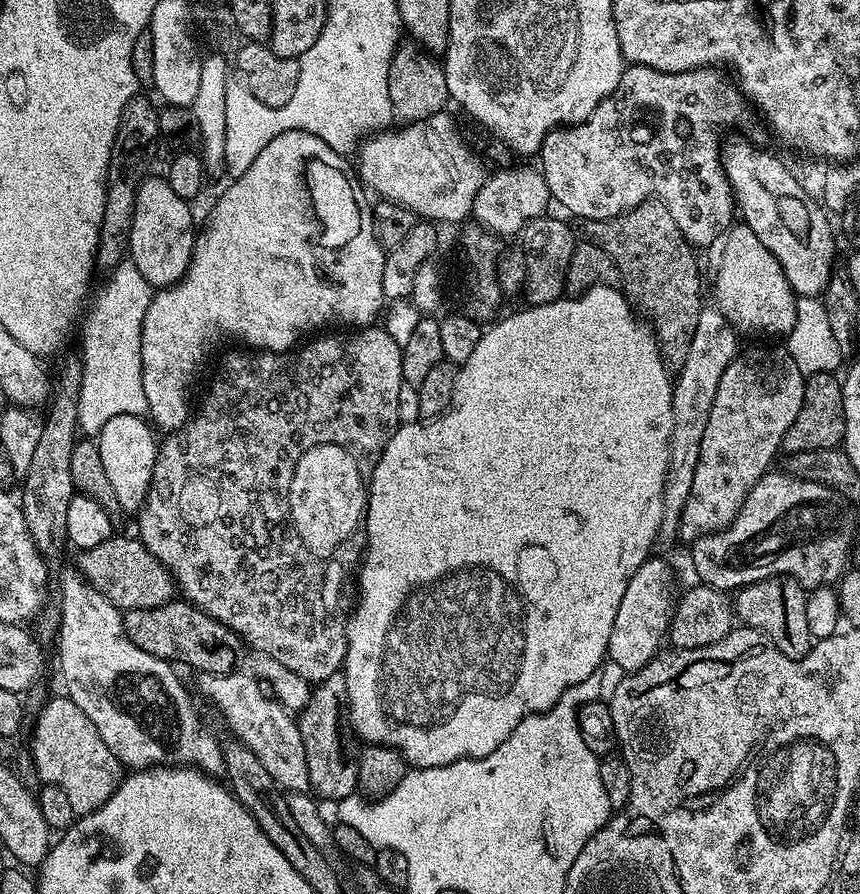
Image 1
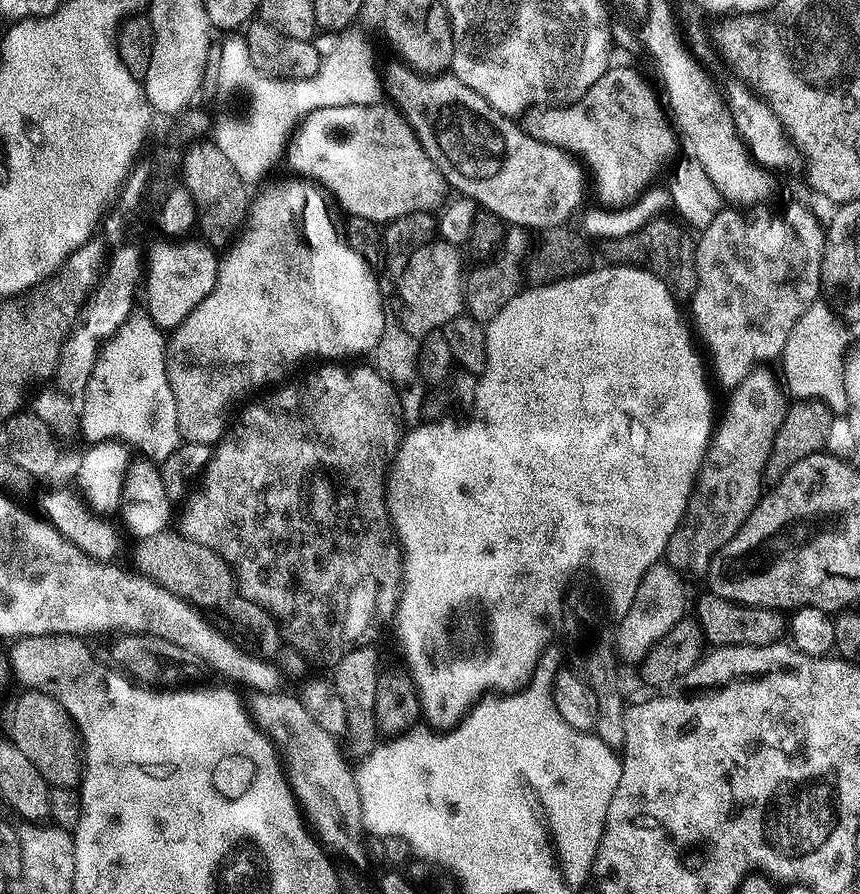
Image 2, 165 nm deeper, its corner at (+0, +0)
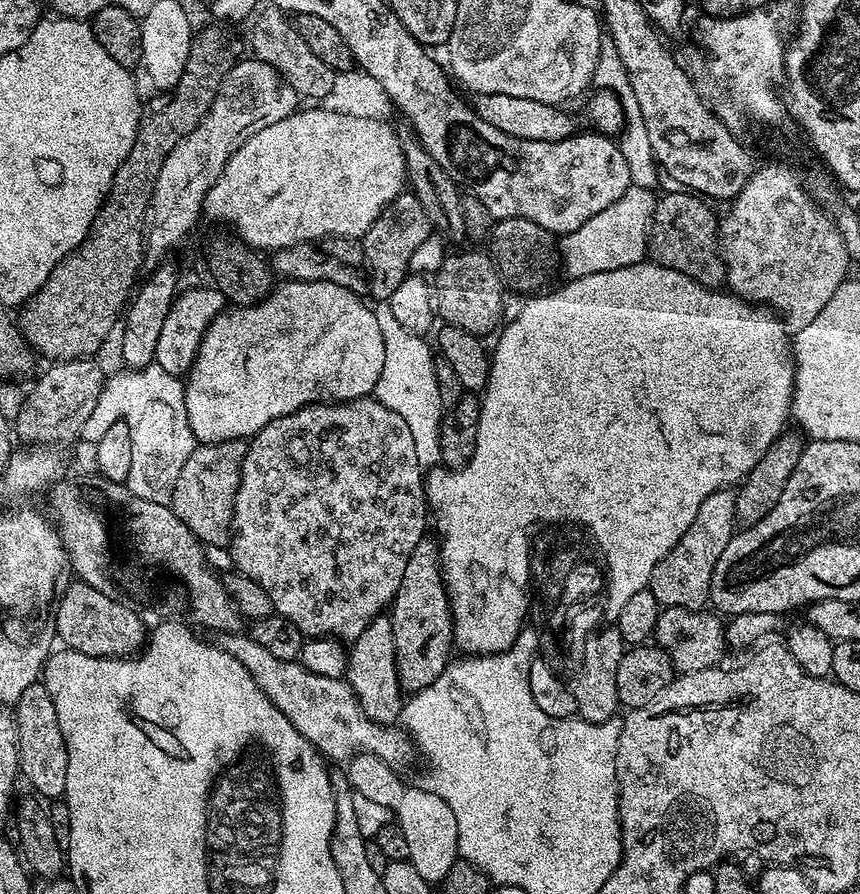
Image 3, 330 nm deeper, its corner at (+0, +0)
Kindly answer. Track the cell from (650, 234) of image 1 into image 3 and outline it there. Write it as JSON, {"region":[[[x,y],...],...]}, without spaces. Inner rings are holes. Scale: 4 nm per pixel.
{"region":[[[688,190],[663,193],[652,209],[646,252],[663,268],[682,272],[693,280],[708,282],[712,272],[719,273],[722,265],[718,251],[718,220],[701,202],[697,195]]]}

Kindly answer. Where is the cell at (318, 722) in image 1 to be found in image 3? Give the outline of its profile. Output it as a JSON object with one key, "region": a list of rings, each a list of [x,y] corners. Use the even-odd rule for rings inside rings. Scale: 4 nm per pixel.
{"region":[[[381,614],[362,630],[359,638],[351,641],[348,652],[348,667],[346,679],[352,692],[358,698],[360,709],[372,720],[381,723],[391,723],[402,712],[402,689],[396,655],[394,654],[394,634],[392,621],[387,615]]]}

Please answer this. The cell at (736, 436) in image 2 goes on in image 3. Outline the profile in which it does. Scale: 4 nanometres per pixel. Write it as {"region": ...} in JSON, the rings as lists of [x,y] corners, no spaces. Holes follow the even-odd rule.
{"region":[[[721,490],[710,494],[706,502],[698,506],[698,514],[694,522],[690,522],[682,538],[678,538],[678,542],[664,555],[662,562],[654,566],[654,574],[647,589],[654,594],[658,604],[664,608],[703,609],[712,595],[714,566],[718,566],[718,558],[722,558],[722,550],[726,550],[737,528],[735,491]]]}

